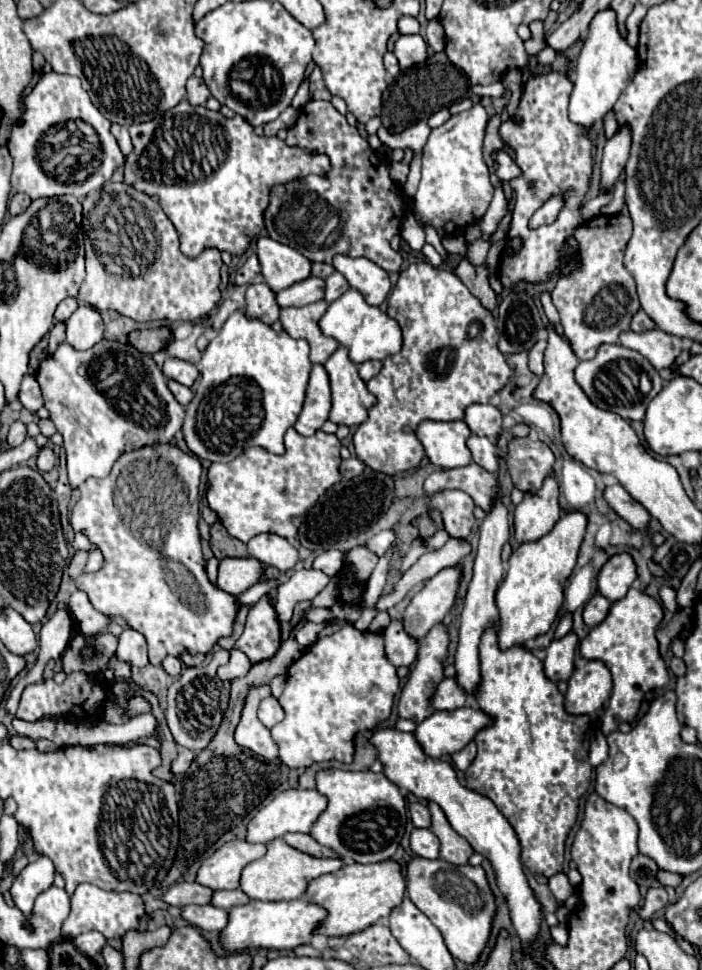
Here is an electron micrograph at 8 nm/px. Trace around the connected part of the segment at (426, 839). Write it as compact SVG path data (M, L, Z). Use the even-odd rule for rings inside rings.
M414 829L410 835L410 849L412 853L426 857L426 859L438 859L440 841L434 837L430 829Z

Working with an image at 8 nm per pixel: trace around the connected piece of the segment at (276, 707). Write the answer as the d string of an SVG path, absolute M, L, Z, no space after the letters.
M270 695L270 697L262 699L260 709L258 709L258 719L260 719L268 729L272 729L276 723L280 723L280 721L284 719L284 711L282 711L282 707L280 707L280 703L278 703L276 697Z

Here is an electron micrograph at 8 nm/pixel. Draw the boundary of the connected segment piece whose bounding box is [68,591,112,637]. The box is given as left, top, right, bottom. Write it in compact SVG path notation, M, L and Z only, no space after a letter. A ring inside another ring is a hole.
M74 591L72 597L70 597L70 603L68 603L68 609L70 613L74 615L76 623L78 623L78 629L86 635L86 637L96 637L98 633L102 633L112 617L106 615L106 613L100 613L92 607L90 599L86 597L84 591Z

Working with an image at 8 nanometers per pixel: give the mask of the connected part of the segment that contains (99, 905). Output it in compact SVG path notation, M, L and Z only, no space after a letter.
M82 883L76 887L72 895L72 911L68 919L62 925L62 935L64 937L76 937L84 931L100 931L106 939L112 937L124 937L126 931L138 929L140 927L140 917L144 915L144 903L142 897L136 893L118 893L118 891L104 891L96 885Z

